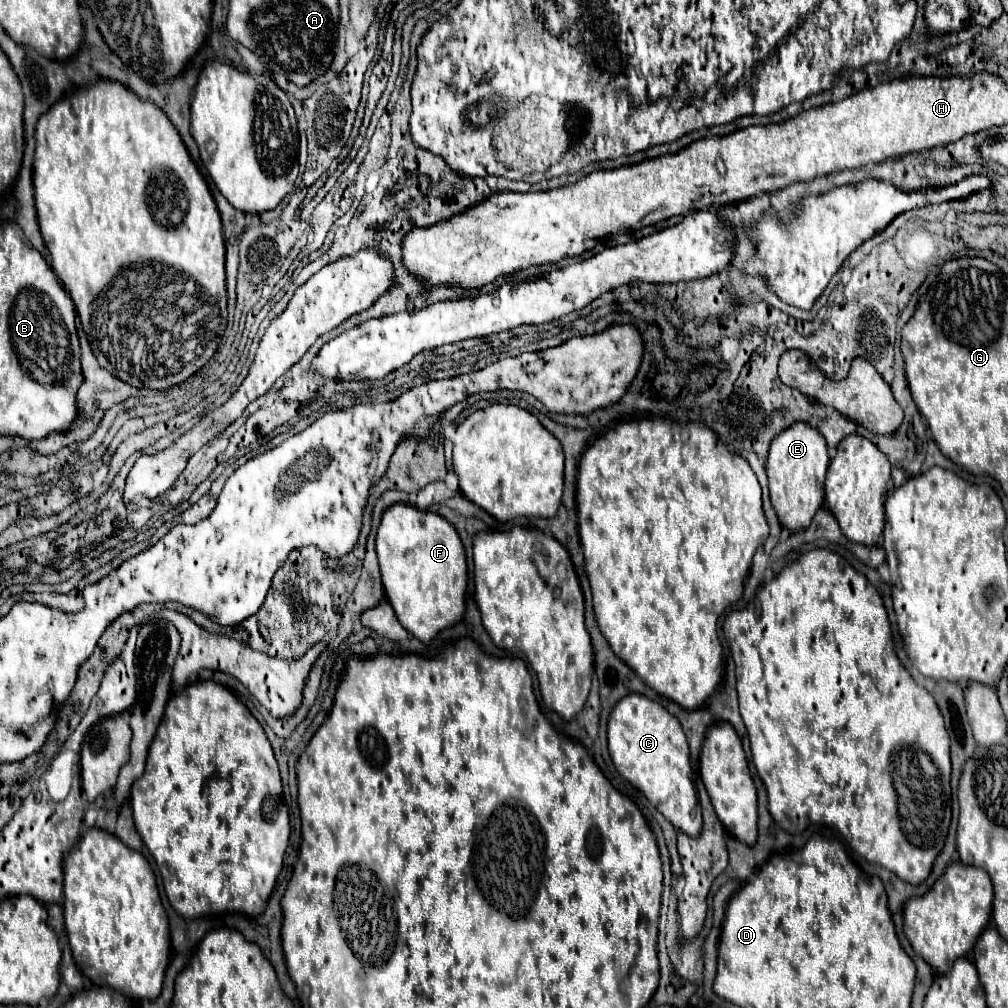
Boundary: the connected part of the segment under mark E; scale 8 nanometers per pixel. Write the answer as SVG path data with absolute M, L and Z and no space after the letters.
M806 422L792 424L772 440L766 460L766 472L770 480L768 486L770 486L772 506L784 528L798 532L804 530L804 526L810 526L814 514L824 502L824 476L828 464L830 456L826 440L816 428L812 428Z

